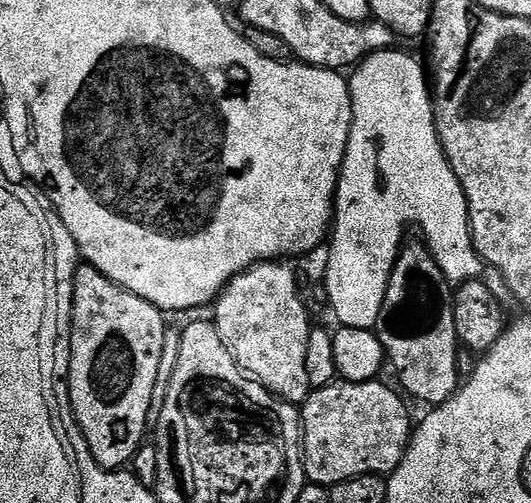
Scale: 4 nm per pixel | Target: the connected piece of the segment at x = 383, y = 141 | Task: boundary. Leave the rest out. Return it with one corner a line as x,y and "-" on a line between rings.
396,51
372,53
360,61
351,73
353,76
350,76
352,129
344,164
340,167
340,180
336,183
334,223
330,229
332,249
328,252
328,269
324,272
324,292
336,315
335,323
342,328
375,329
405,239
404,224
417,224
424,231
423,243
445,274
452,274
455,268
461,268
464,280
480,279
495,296
504,298
509,295
502,274
489,268
476,252
466,194
436,133
436,116
432,113
430,80
425,65
423,68
414,57

